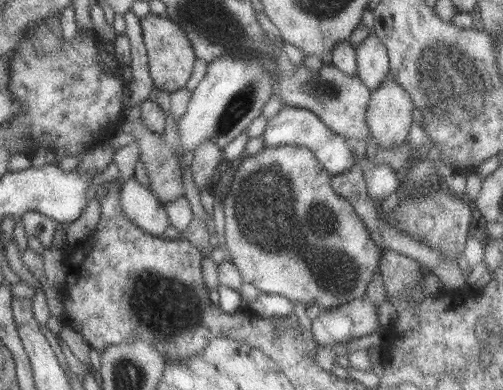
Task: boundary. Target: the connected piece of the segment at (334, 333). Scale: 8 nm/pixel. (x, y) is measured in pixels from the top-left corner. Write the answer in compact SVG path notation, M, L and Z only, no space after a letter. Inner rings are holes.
M362 296L332 309L320 310L312 320L310 336L318 346L344 344L380 330L379 308Z

